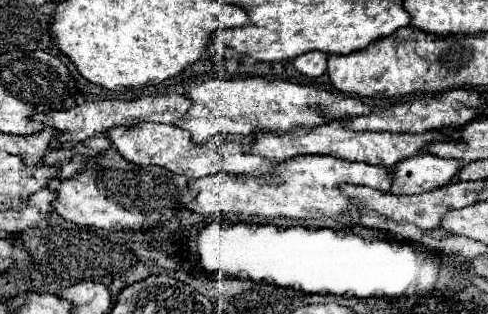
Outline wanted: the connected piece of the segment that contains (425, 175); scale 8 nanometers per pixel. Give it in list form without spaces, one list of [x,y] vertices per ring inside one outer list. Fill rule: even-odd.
[[[419,154],[413,158],[405,158],[391,168],[393,182],[389,192],[391,194],[419,194],[429,192],[441,186],[447,186],[463,168],[465,162],[461,160],[445,160],[431,154]]]

